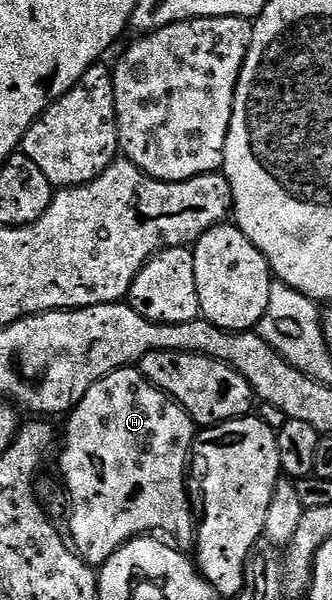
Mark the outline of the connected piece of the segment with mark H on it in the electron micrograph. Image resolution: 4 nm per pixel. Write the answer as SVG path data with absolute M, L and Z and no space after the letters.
M139 369L115 370L89 388L66 421L68 435L64 438L60 466L64 469L64 482L72 497L72 519L68 522L67 533L76 553L89 566L100 568L111 563L127 542L160 532L156 530L165 530L180 538L193 537L194 518L192 522L187 478L188 457L194 454L198 427L174 399L153 386Z

